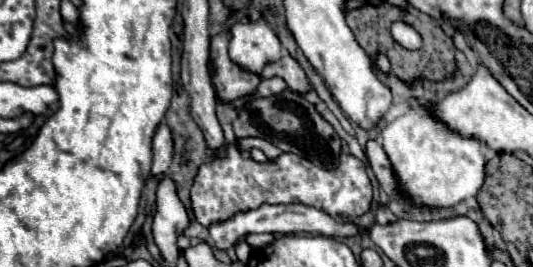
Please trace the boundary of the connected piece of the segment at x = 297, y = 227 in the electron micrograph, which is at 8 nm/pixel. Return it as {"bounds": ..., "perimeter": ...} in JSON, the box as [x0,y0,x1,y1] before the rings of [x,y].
{"bounds":[209,203,357,249],"perimeter":[[[263,203],[261,207],[257,207],[253,211],[239,211],[237,215],[233,215],[233,219],[223,219],[223,221],[211,223],[209,233],[211,233],[211,241],[219,249],[229,249],[231,245],[235,245],[239,239],[243,239],[249,233],[321,233],[327,237],[345,237],[345,235],[355,235],[357,227],[349,221],[331,217],[315,207],[307,207],[301,203],[293,203],[293,205]]]}

